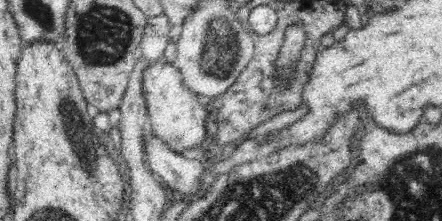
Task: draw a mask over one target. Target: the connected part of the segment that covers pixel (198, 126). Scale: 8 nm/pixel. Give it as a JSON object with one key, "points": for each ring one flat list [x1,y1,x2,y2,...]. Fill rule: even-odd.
{"points":[[152,61,144,70,142,89,148,107,150,128,153,134,163,140,172,152,198,148,206,140,206,115,208,102,190,90,183,81,181,72,167,61,164,64]]}

